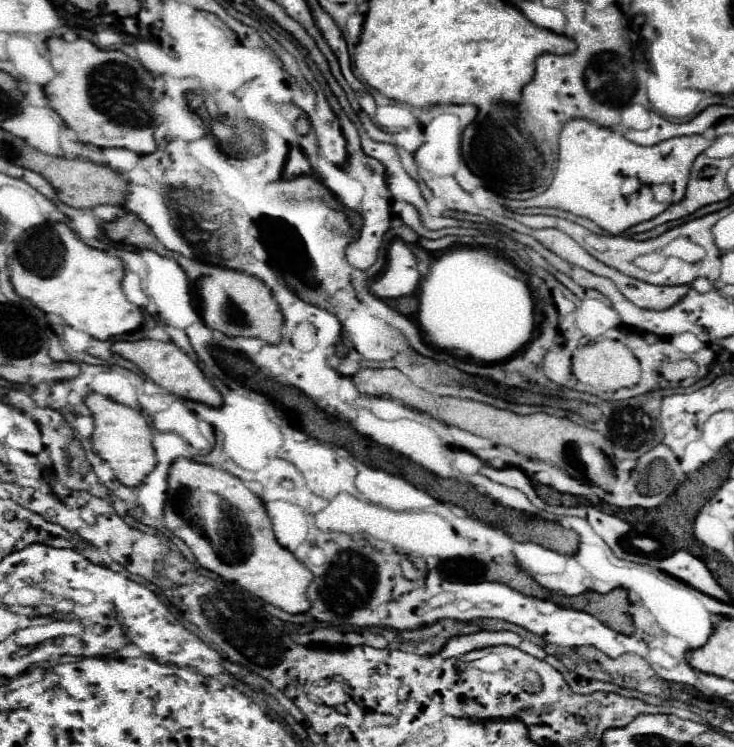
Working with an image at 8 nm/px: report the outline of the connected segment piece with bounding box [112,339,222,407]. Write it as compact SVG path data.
M140 339L140 341L116 341L112 343L112 351L122 355L124 359L132 361L146 377L150 377L156 385L164 387L168 393L178 395L182 399L192 399L210 407L220 407L222 397L220 393L206 381L198 365L172 341L154 341L154 339Z

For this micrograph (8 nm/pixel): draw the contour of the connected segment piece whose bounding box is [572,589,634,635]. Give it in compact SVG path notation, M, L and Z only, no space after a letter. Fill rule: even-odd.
M612 589L604 595L586 591L578 597L572 597L572 607L592 613L596 619L600 619L604 625L618 633L634 633L634 623L628 613L628 593L624 589Z

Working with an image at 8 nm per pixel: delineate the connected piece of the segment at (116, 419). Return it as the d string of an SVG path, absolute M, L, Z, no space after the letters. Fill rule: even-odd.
M90 393L86 397L86 405L94 417L94 433L92 433L92 449L98 457L102 457L114 471L116 479L126 487L136 487L142 479L156 467L156 457L152 449L150 425L146 417L132 407L116 403L100 393Z

